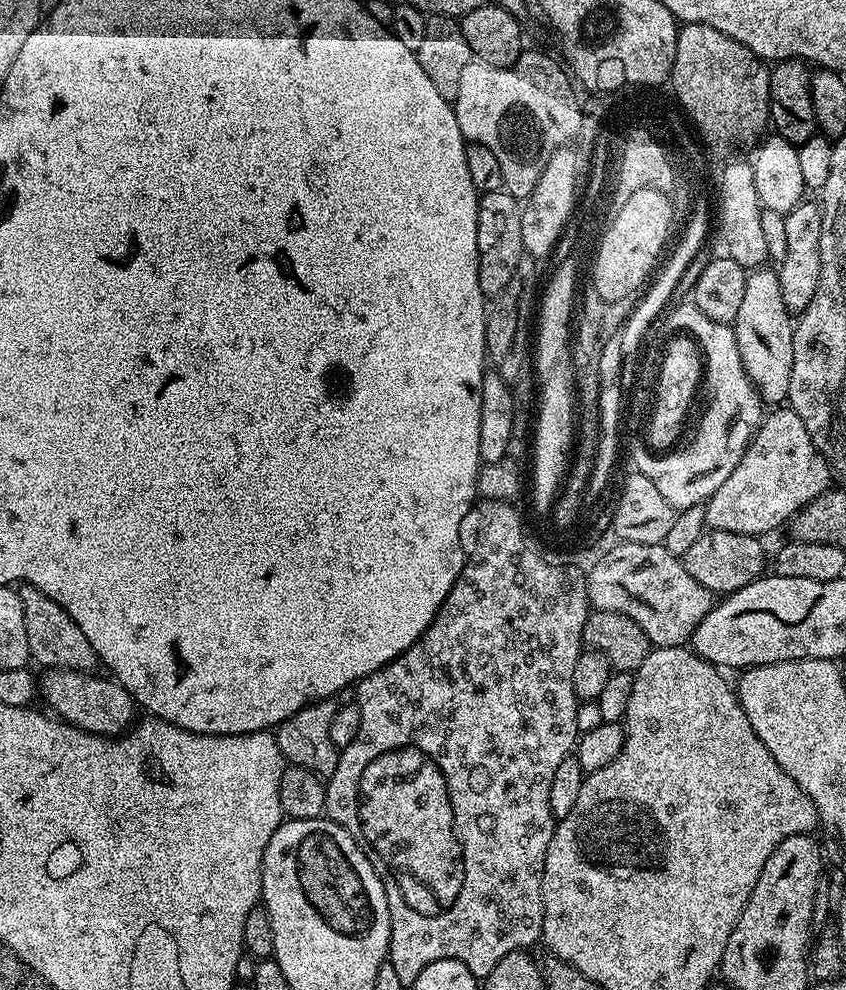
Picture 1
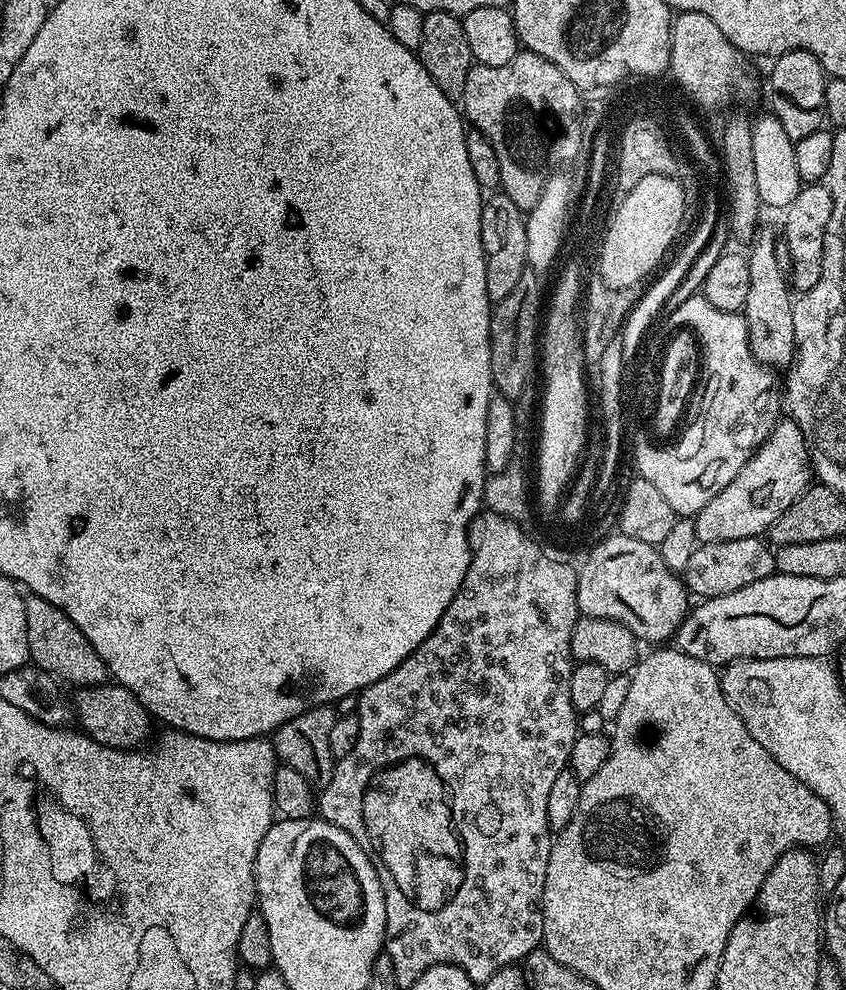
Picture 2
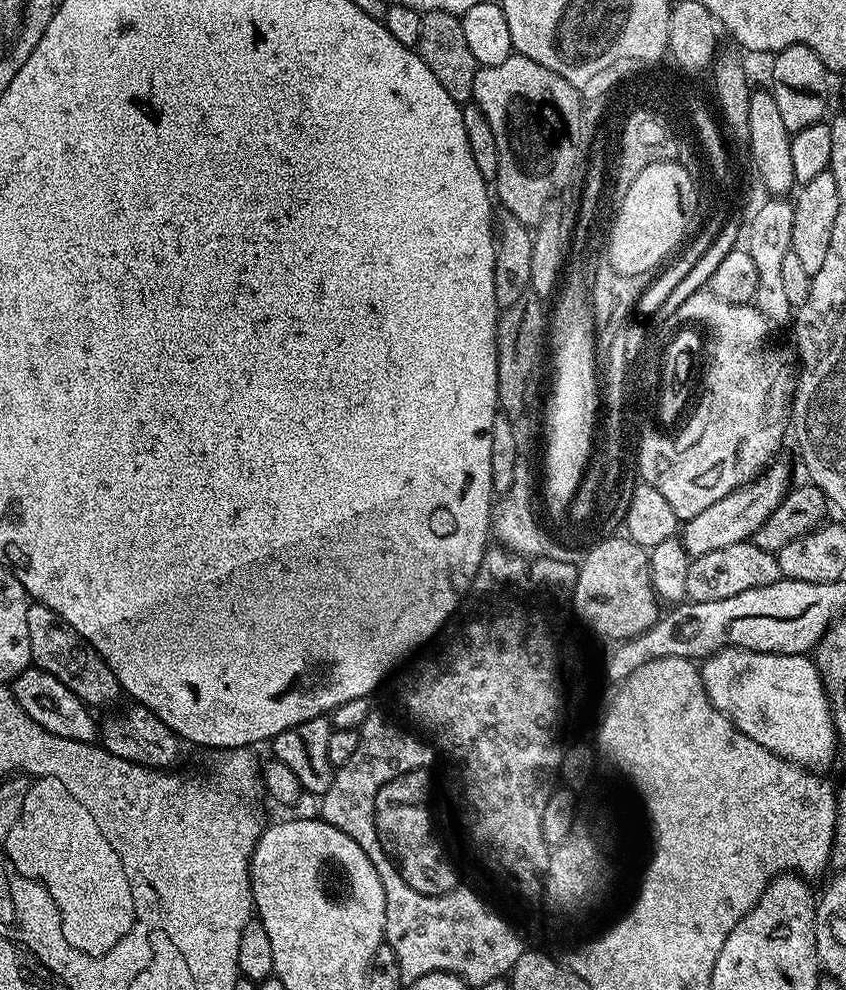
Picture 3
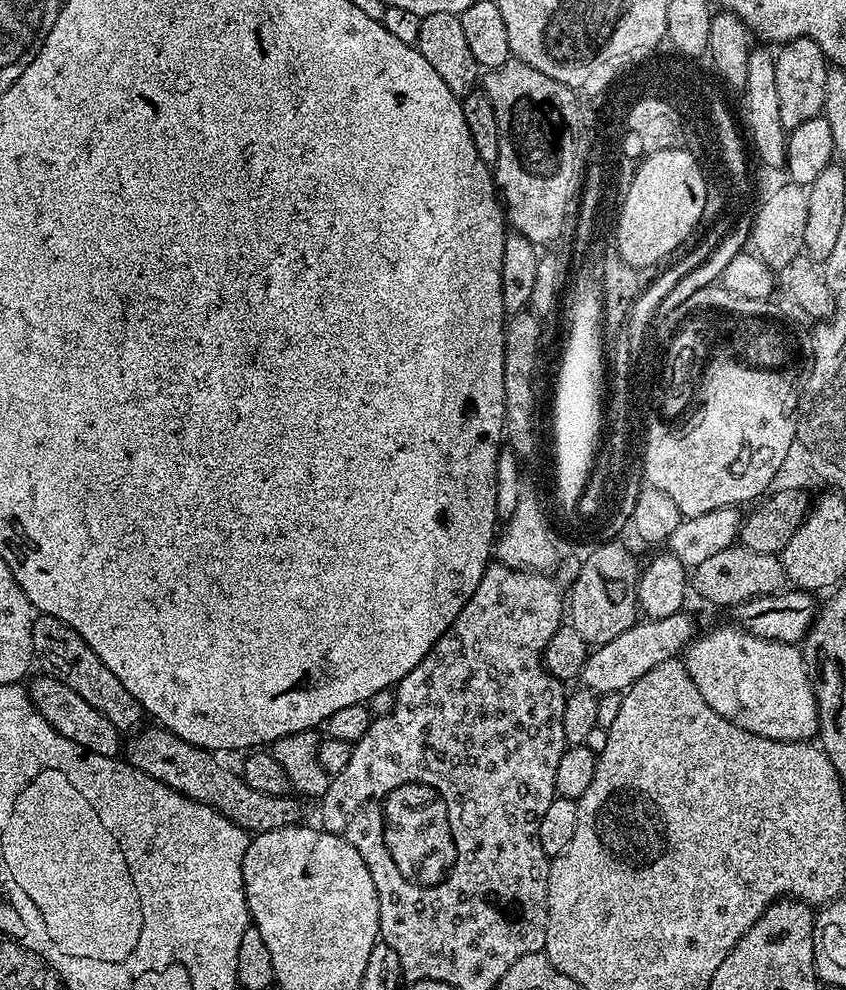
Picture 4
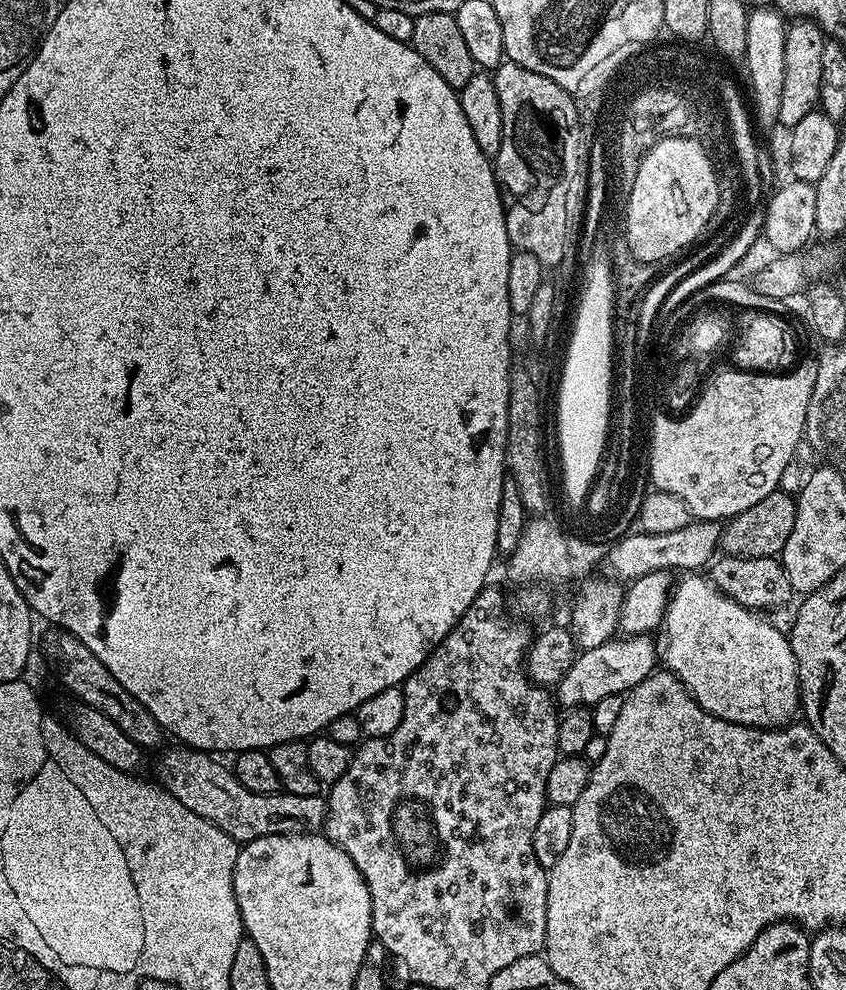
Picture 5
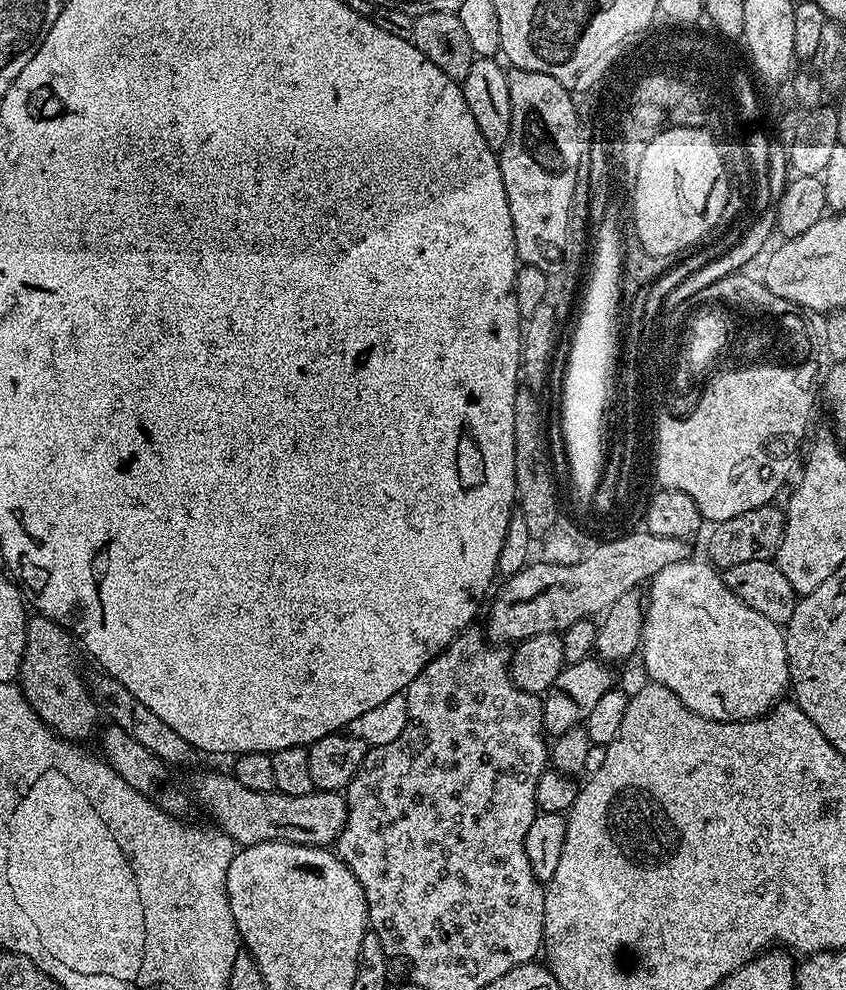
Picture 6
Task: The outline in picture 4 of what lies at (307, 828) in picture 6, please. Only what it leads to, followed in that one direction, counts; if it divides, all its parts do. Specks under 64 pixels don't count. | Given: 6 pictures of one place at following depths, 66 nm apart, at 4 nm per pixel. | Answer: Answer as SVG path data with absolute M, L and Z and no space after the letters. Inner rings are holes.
M141 727L135 734L129 735L122 744L123 759L138 770L142 770L142 774L150 774L150 778L162 782L168 788L173 788L178 794L215 808L229 822L238 825L249 834L291 828L301 823L299 799L292 800L291 795L258 794L258 790L246 786L237 773L235 776L230 769L223 768L216 761L219 759L207 748L194 746L166 728L151 727Z

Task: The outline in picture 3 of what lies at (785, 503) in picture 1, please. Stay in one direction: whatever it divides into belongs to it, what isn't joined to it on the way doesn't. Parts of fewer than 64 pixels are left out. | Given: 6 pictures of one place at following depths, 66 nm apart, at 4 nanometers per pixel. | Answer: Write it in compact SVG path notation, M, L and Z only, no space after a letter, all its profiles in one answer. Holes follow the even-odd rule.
M773 462L749 484L736 488L726 498L718 498L702 514L694 514L694 518L683 521L682 539L684 549L689 557L710 554L710 550L722 550L722 546L734 546L743 540L752 540L756 531L774 513L790 489L788 468L781 462Z

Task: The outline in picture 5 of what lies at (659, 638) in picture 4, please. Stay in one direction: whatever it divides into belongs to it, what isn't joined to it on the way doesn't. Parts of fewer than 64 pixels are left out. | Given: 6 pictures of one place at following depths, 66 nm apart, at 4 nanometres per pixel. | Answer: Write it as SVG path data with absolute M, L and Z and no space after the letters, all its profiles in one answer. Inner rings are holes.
M651 635L624 636L607 640L602 646L583 649L554 688L554 699L561 709L582 708L600 704L611 696L623 697L638 682L658 668L658 644Z

